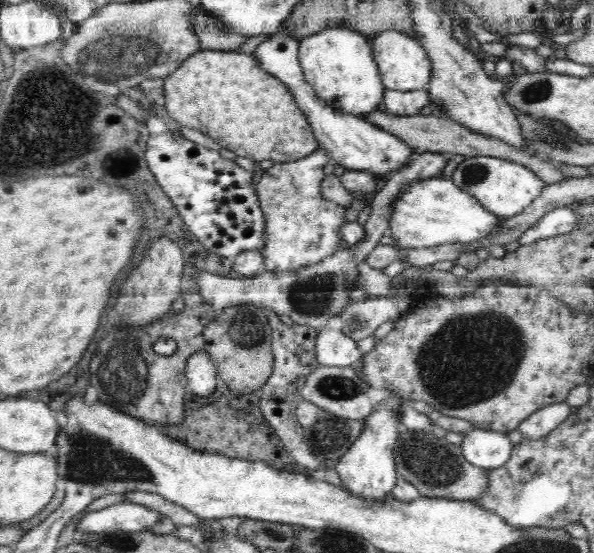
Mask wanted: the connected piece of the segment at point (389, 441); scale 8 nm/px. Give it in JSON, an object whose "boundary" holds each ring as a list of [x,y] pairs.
{"boundary":[[[390,392],[383,401],[379,401],[373,413],[365,419],[365,427],[361,435],[353,441],[346,455],[336,463],[336,472],[339,474],[342,485],[353,495],[364,496],[365,499],[382,500],[389,495],[397,483],[393,450],[399,433],[397,430],[397,425],[400,423],[399,413],[406,402],[397,392]]]}

